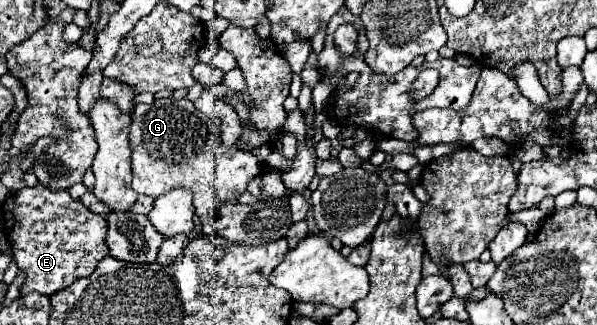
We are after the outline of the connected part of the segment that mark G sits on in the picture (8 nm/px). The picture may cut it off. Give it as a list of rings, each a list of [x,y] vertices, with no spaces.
[[[162,98],[152,104],[138,104],[132,112],[132,190],[158,198],[174,188],[188,188],[194,194],[196,214],[214,214],[222,204],[236,204],[246,186],[262,170],[254,154],[240,148],[226,148],[220,140],[220,118],[210,118],[196,110],[190,100]]]

